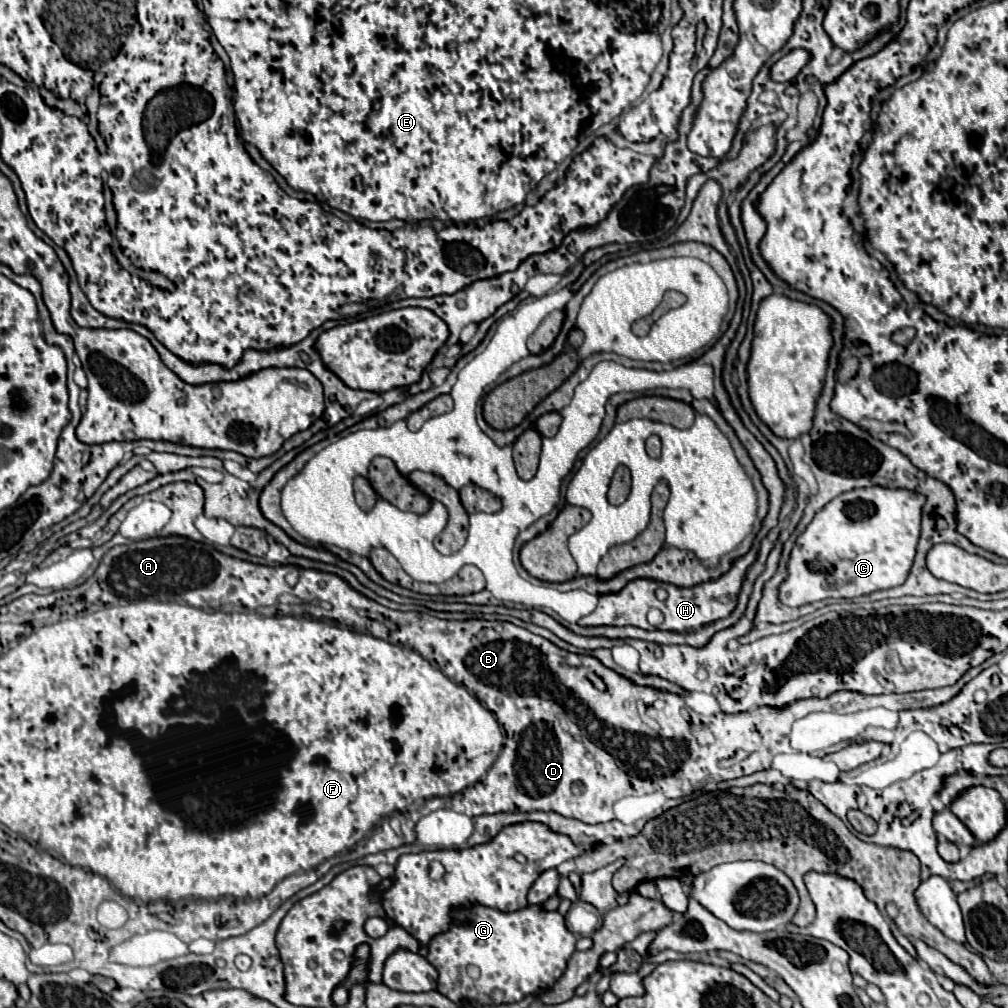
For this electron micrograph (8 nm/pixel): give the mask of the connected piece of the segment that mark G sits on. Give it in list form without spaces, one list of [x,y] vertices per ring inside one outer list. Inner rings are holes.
[[[475,905],[471,909],[459,909],[453,913],[455,921],[453,927],[447,933],[437,935],[429,943],[427,961],[437,969],[437,991],[449,997],[453,1003],[473,1003],[473,1005],[503,1005],[503,1003],[519,1003],[529,995],[543,993],[551,989],[557,979],[563,975],[563,965],[551,957],[565,957],[565,965],[575,953],[577,937],[567,929],[565,917],[561,917],[557,911],[547,913],[541,907],[525,907],[521,911],[503,913],[491,907]],[[469,965],[479,967],[479,977],[473,979],[469,975]]]

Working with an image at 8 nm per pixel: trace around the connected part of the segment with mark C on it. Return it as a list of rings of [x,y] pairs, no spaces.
[[[865,487],[827,503],[791,551],[789,577],[779,593],[781,601],[801,607],[827,597],[855,599],[903,585],[913,567],[925,501],[927,497],[915,491]]]

